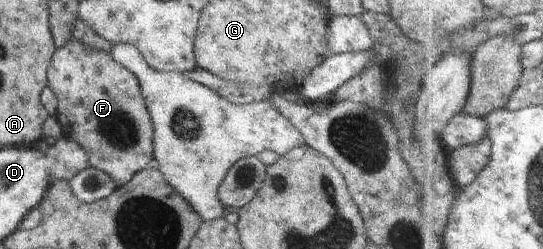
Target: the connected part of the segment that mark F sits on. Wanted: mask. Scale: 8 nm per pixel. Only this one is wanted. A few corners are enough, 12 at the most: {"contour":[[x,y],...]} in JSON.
{"contour":[[74,39],[47,86],[63,135],[117,187],[154,164],[139,81]]}

